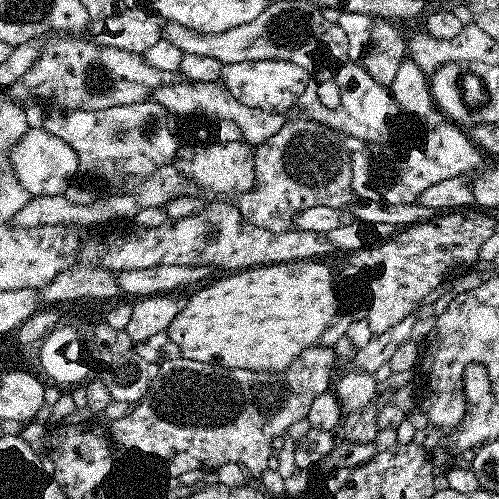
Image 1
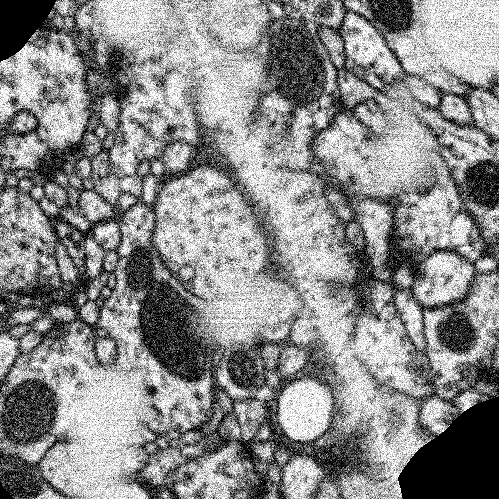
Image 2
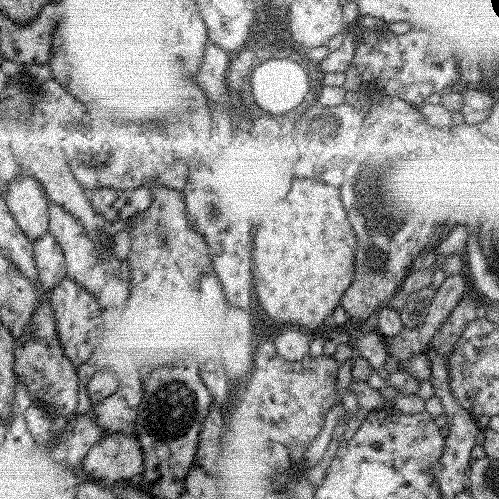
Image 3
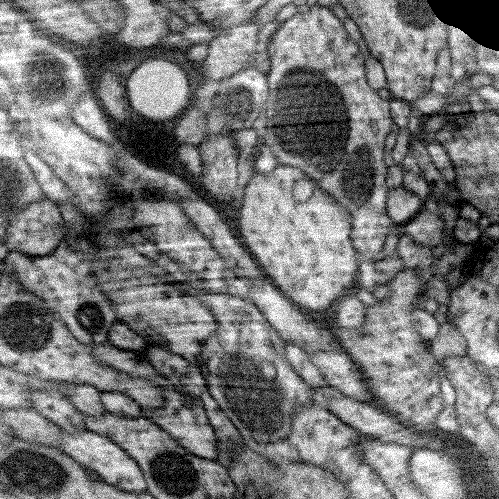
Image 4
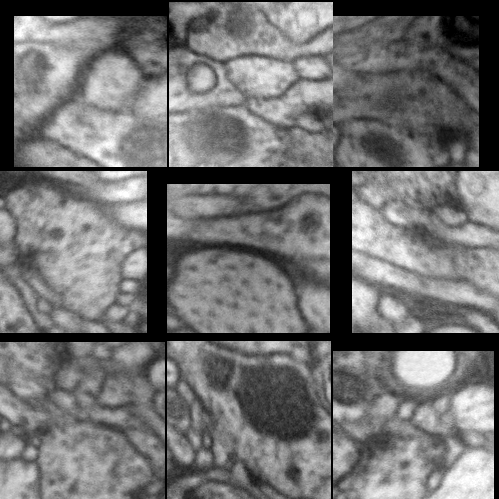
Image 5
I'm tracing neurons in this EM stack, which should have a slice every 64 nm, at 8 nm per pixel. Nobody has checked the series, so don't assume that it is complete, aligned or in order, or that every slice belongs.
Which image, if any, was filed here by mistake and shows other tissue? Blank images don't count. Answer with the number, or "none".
none

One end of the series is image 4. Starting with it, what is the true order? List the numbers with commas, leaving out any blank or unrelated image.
4, 2, 1, 5, 3

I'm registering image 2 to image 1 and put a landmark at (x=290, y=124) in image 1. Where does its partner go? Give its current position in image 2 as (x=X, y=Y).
(x=332, y=62)

